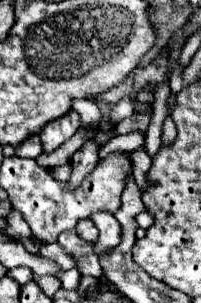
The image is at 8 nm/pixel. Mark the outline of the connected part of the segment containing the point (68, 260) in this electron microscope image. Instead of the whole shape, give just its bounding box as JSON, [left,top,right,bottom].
[39,244,73,272]

